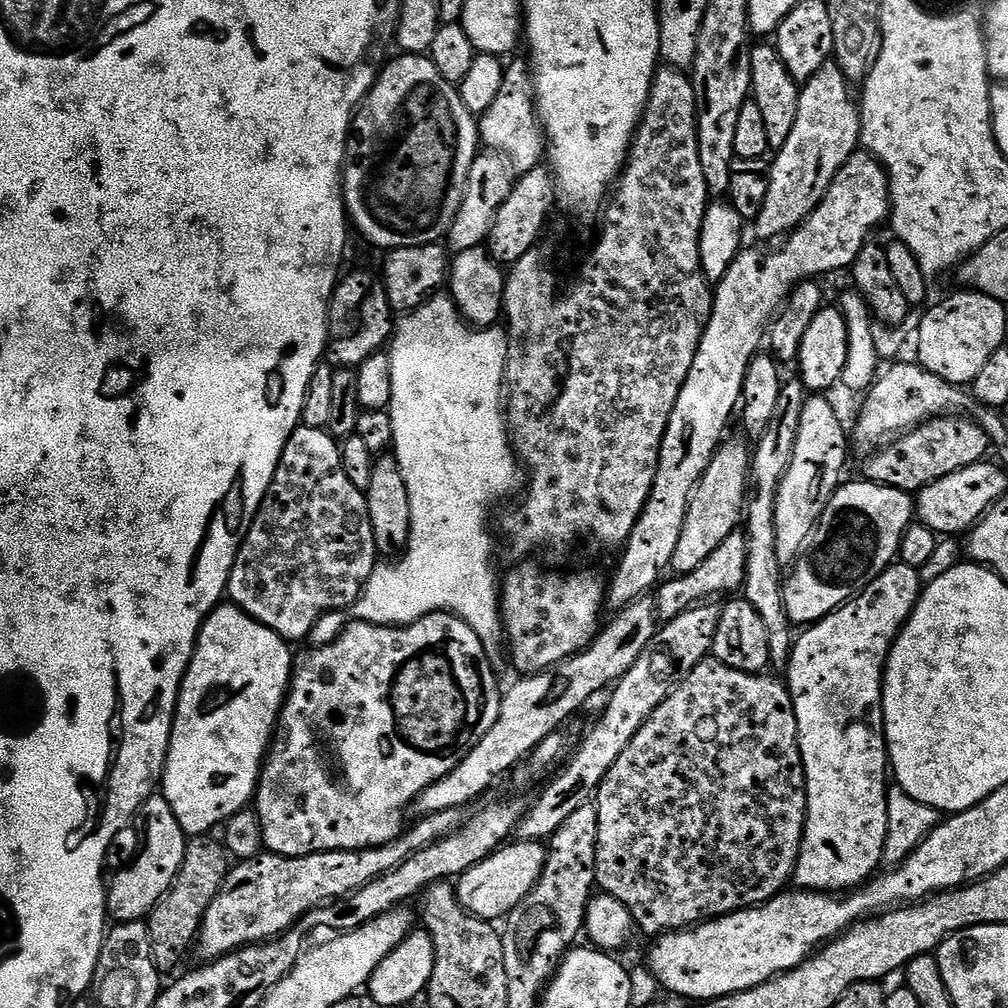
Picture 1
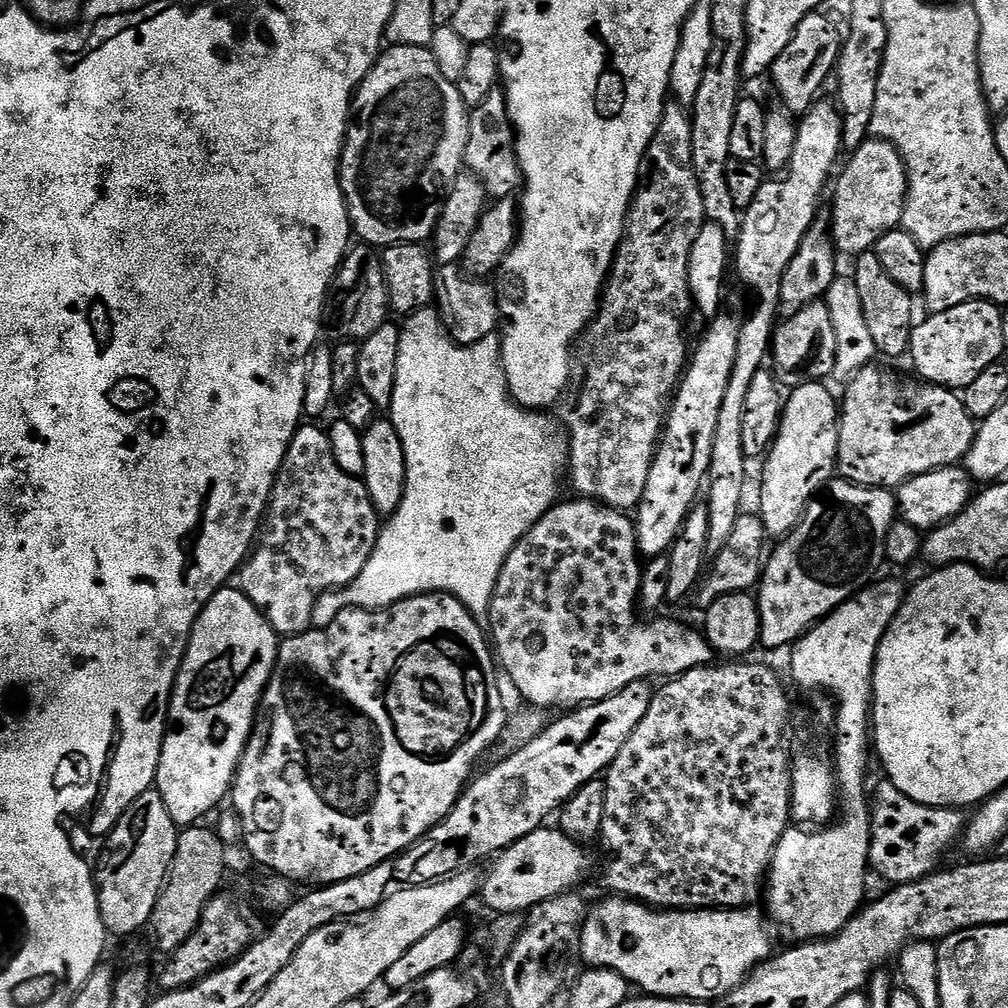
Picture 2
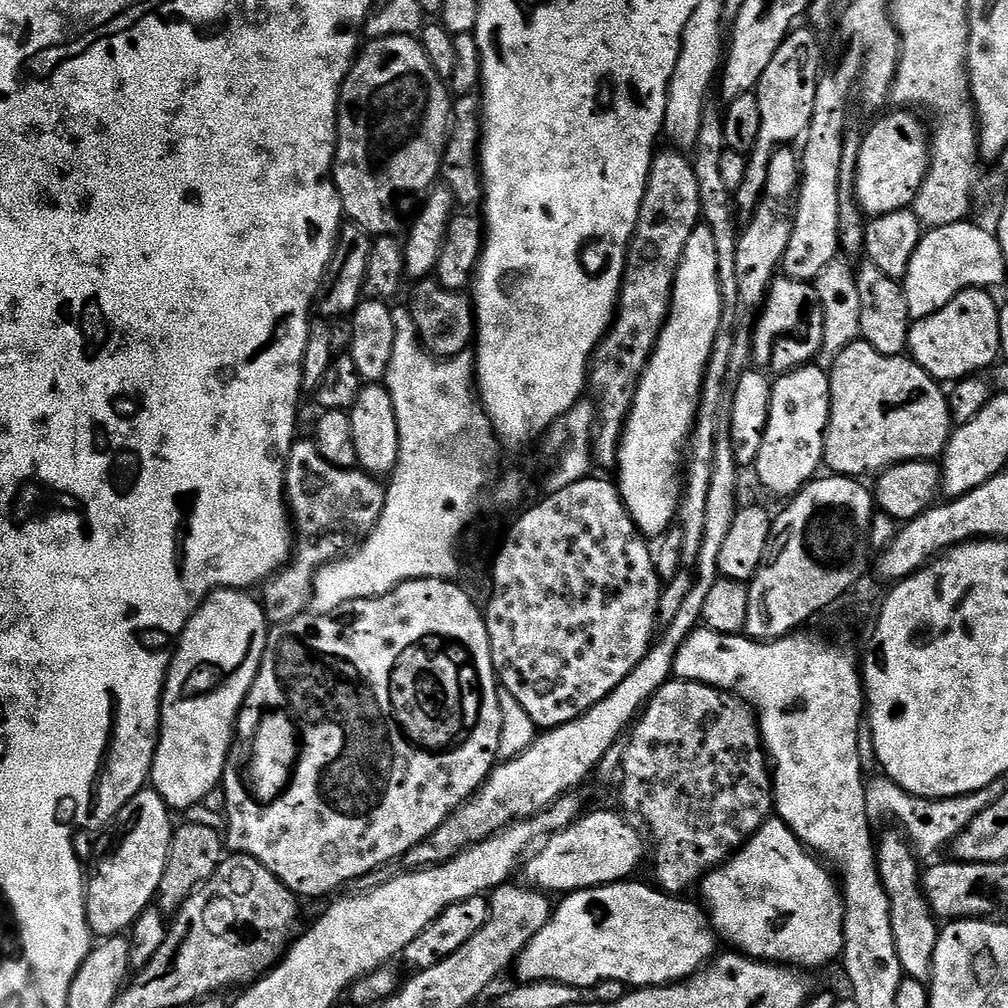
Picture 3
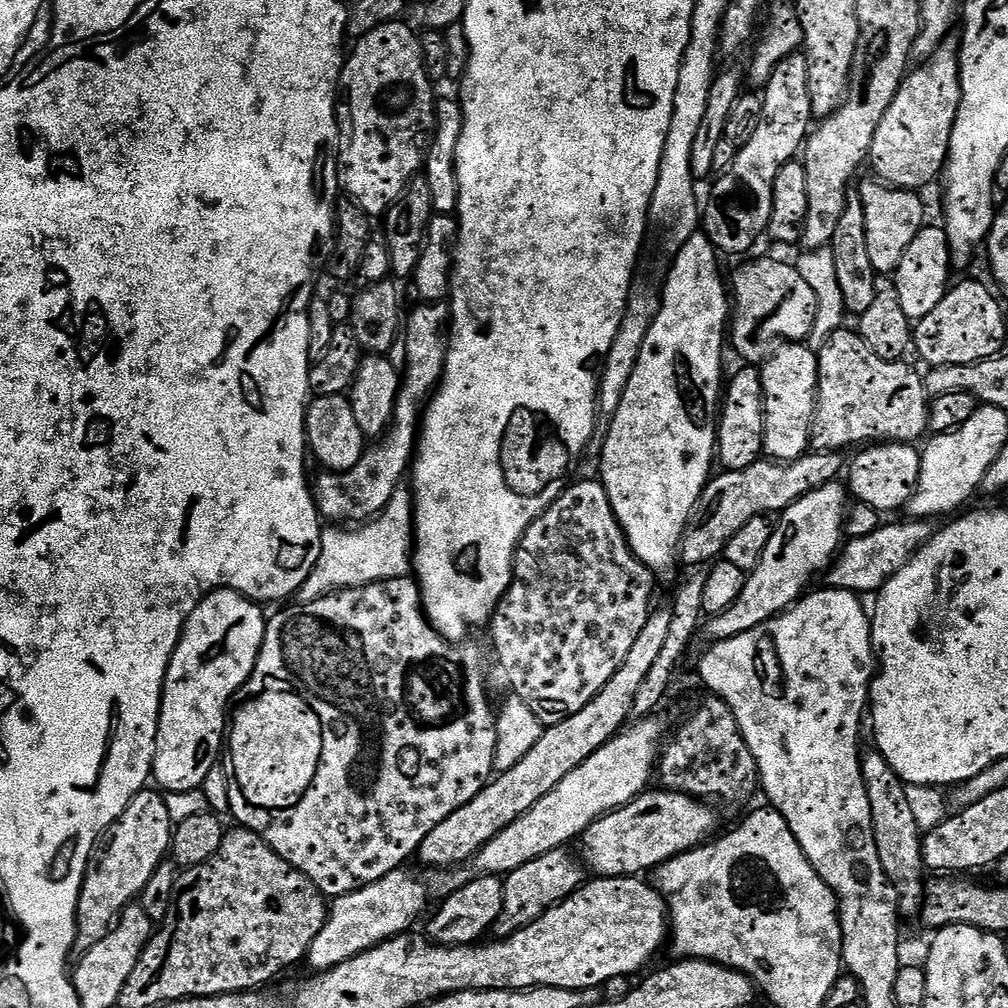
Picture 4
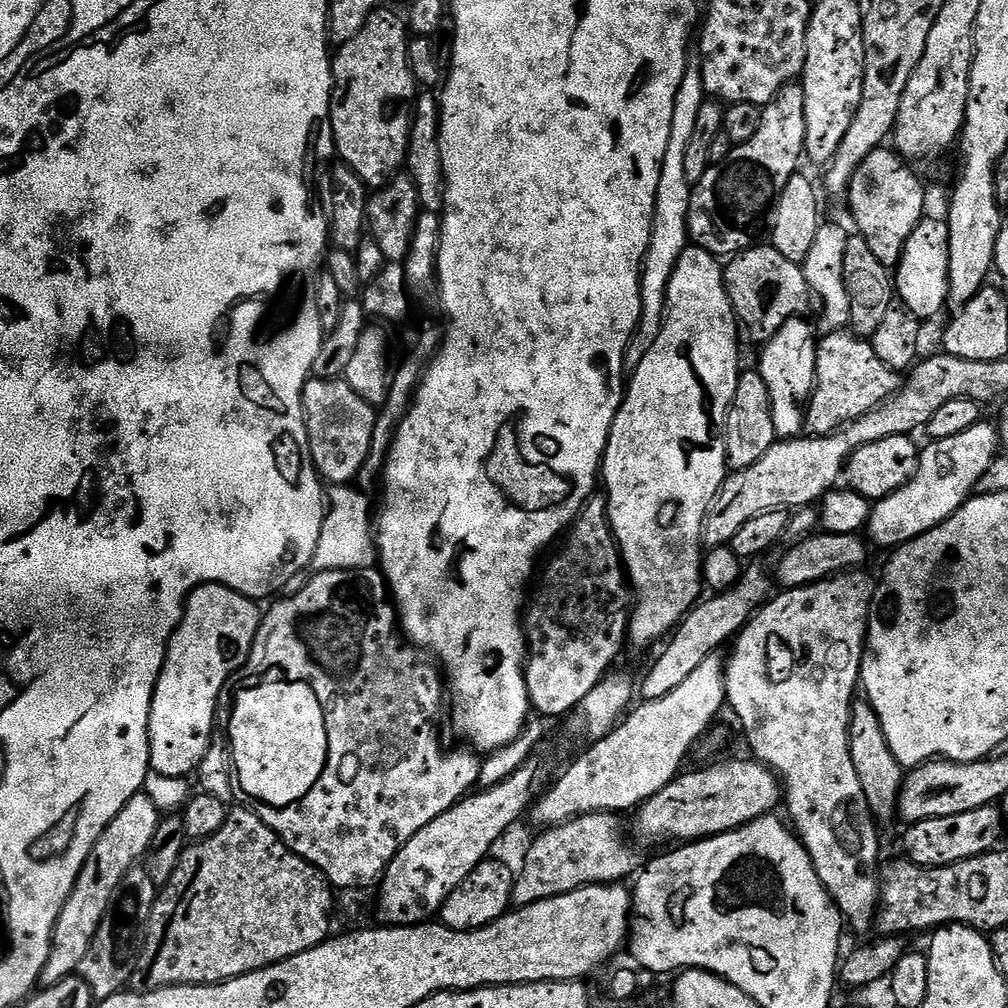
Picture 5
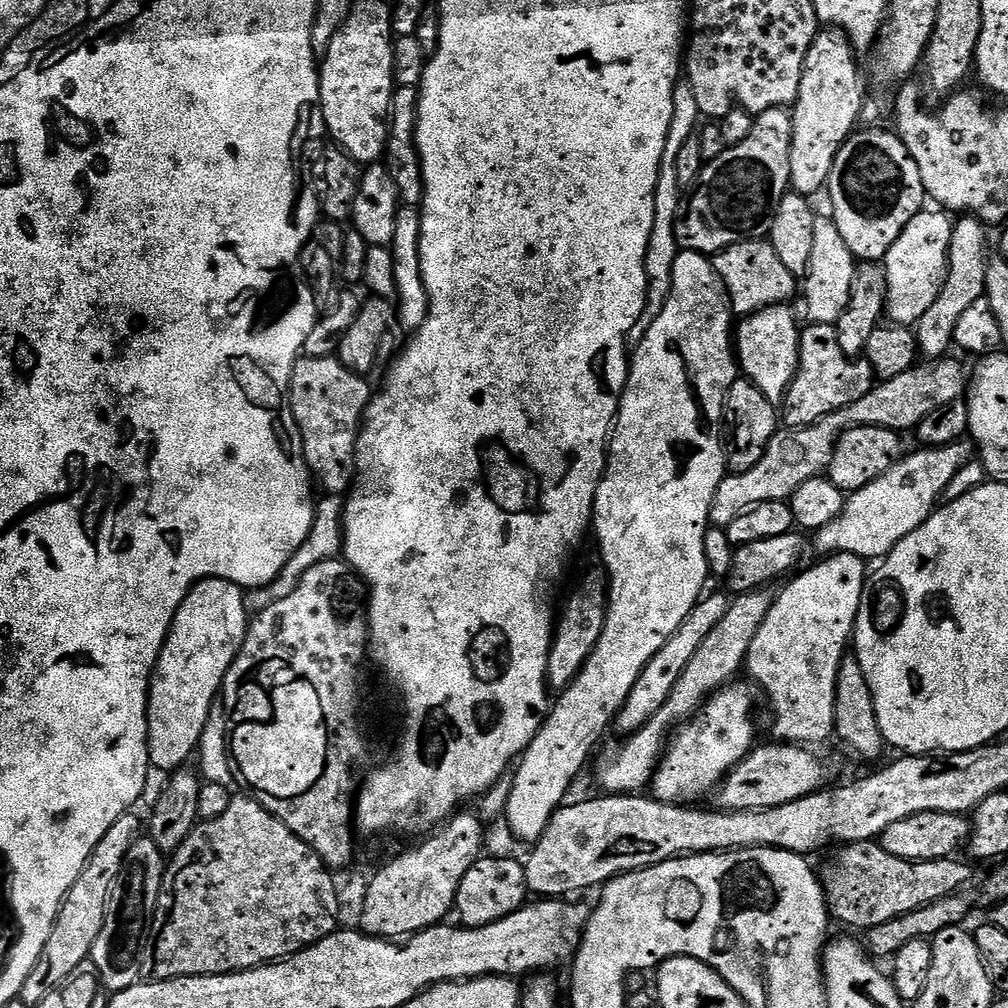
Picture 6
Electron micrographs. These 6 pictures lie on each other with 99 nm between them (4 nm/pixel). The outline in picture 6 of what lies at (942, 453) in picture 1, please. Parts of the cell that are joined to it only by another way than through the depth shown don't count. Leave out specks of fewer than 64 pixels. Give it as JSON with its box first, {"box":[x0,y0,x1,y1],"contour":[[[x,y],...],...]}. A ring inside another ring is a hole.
{"box":[782,323,874,428],"contour":[[[809,323],[807,327],[800,333],[798,370],[782,405],[785,428],[805,428],[834,410],[842,410],[842,406],[850,406],[850,402],[858,402],[874,383],[874,373],[867,359],[855,360],[842,352],[835,324]]]}

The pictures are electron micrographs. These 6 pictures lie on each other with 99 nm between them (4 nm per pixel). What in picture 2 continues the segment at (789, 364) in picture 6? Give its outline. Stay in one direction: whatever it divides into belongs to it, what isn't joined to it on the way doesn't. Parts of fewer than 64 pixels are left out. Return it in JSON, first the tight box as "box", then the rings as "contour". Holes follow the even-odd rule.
{"box":[758,382,840,538],"contour":[[[813,382],[811,384],[798,384],[791,389],[792,393],[787,393],[784,410],[780,413],[780,428],[776,431],[776,441],[772,443],[771,448],[766,453],[766,459],[764,464],[764,481],[760,484],[760,509],[758,509],[758,515],[761,522],[764,523],[764,531],[769,537],[776,536],[775,538],[783,538],[796,527],[804,517],[804,507],[811,502],[811,500],[819,493],[820,489],[833,479],[837,475],[838,469],[836,466],[836,459],[838,458],[838,434],[840,433],[840,417],[838,415],[838,400],[837,397],[832,397],[832,392],[827,388],[827,383]]]}

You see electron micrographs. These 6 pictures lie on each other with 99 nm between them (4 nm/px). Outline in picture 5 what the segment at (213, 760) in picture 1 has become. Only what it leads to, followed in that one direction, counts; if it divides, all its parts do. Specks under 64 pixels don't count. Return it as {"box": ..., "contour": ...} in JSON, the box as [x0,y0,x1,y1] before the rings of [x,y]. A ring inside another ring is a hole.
{"box":[148,584,262,777],"contour":[[[201,584],[199,588],[195,588],[188,596],[184,606],[184,616],[180,619],[180,624],[176,631],[173,632],[171,640],[168,641],[168,653],[164,659],[164,665],[160,671],[160,677],[156,683],[156,689],[152,695],[152,709],[150,710],[150,722],[148,723],[148,745],[150,746],[150,758],[152,759],[151,771],[158,774],[191,777],[197,771],[200,763],[207,754],[207,750],[211,745],[214,735],[212,727],[216,724],[216,703],[220,700],[220,695],[225,695],[226,689],[229,687],[230,681],[243,669],[244,664],[248,661],[248,655],[252,652],[254,646],[254,638],[256,631],[260,628],[262,612],[253,601],[241,592],[235,592],[232,588],[227,588],[224,584]]]}

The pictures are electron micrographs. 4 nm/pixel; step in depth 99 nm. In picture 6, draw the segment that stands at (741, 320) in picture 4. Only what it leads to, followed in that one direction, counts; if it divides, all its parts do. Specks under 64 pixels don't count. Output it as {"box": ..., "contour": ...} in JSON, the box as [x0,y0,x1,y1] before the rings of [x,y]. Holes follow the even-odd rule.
{"box":[715,239,798,317],"contour":[[[767,239],[743,240],[726,250],[715,253],[716,272],[720,275],[728,303],[737,317],[753,316],[775,304],[787,305],[792,295],[797,295],[798,278],[786,270],[785,264],[774,254],[774,246]]]}

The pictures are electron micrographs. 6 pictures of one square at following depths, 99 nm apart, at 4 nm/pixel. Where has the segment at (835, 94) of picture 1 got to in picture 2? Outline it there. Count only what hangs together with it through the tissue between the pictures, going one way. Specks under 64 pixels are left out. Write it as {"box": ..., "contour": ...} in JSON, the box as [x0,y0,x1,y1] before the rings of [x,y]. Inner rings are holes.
{"box":[706,100,842,558],"contour":[[[823,100],[803,113],[796,130],[794,154],[786,171],[779,178],[765,179],[754,202],[743,209],[740,236],[734,241],[734,272],[740,275],[741,282],[752,291],[752,305],[748,308],[748,317],[740,320],[734,368],[730,370],[730,382],[722,397],[722,408],[718,410],[718,428],[714,430],[714,444],[706,477],[706,503],[710,514],[706,556],[710,558],[715,558],[721,552],[726,538],[730,538],[734,530],[734,522],[738,522],[742,515],[740,503],[744,500],[744,483],[748,480],[749,464],[742,450],[742,410],[746,406],[750,381],[754,374],[762,371],[770,356],[772,335],[776,333],[780,312],[782,274],[786,274],[790,258],[798,254],[802,238],[806,238],[813,224],[817,223],[816,206],[820,202],[824,183],[828,175],[830,180],[837,167],[836,159],[842,156],[842,113],[833,101],[831,104]]]}

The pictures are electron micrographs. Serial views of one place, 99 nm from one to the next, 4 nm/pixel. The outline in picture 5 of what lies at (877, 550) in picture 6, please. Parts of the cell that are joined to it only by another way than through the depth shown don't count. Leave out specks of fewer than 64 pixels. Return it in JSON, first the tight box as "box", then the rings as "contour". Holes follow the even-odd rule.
{"box":[866,422,1002,550],"contour":[[[987,422],[970,426],[970,430],[954,434],[954,438],[942,438],[925,445],[920,453],[920,465],[910,482],[871,505],[866,533],[873,545],[895,550],[950,519],[977,491],[979,480],[990,470],[1002,448],[997,425]]]}

